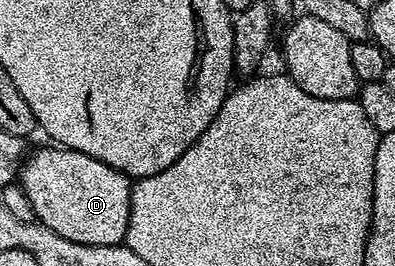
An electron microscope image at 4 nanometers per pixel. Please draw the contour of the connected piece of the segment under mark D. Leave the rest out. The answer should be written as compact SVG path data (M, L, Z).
M70 145L50 146L32 151L20 168L20 186L32 201L35 220L80 245L121 244L130 216L130 176L96 161L93 153L73 151Z

